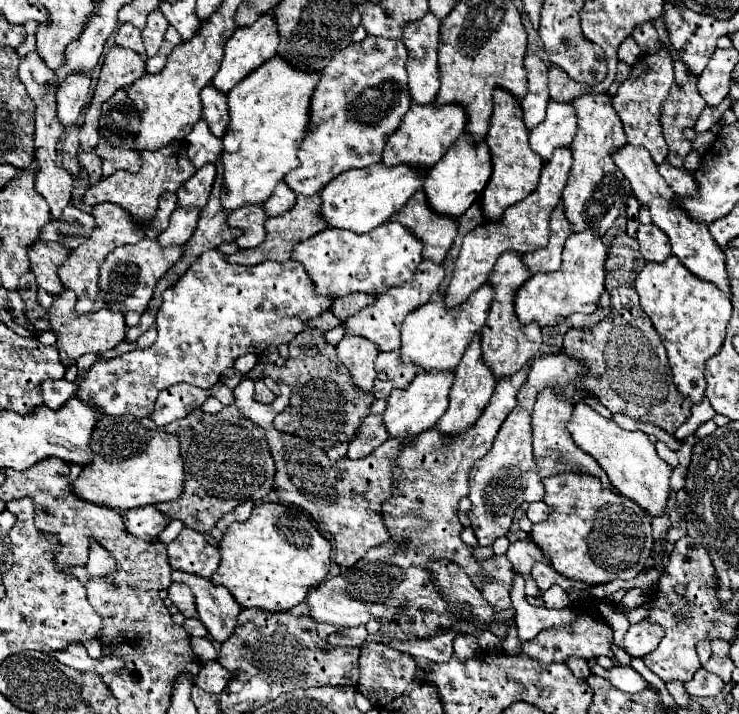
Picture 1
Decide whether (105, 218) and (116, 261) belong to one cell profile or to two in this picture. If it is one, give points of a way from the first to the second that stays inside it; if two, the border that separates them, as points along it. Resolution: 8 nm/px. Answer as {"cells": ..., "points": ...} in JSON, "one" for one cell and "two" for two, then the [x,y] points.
{"cells":"two","points":[[91,312],[94,308],[94,301],[100,292],[100,267],[104,264],[108,253],[122,245],[137,243],[145,236]]}

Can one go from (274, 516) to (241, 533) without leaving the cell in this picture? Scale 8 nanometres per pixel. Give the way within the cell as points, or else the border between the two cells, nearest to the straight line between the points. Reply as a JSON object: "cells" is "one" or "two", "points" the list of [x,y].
{"cells":"one","points":[[258,526]]}

